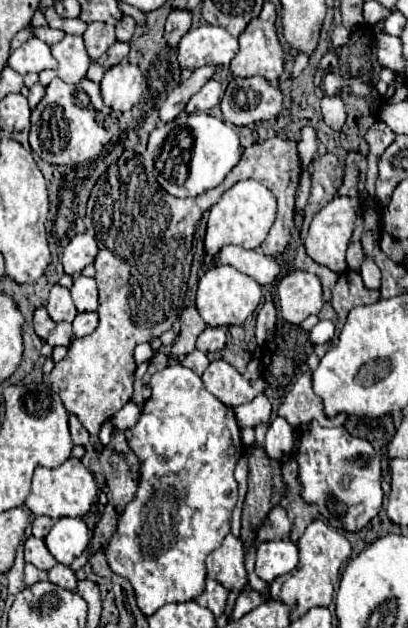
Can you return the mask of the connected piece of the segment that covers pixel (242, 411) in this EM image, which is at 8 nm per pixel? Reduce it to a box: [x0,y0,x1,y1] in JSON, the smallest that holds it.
[234,394,272,428]

